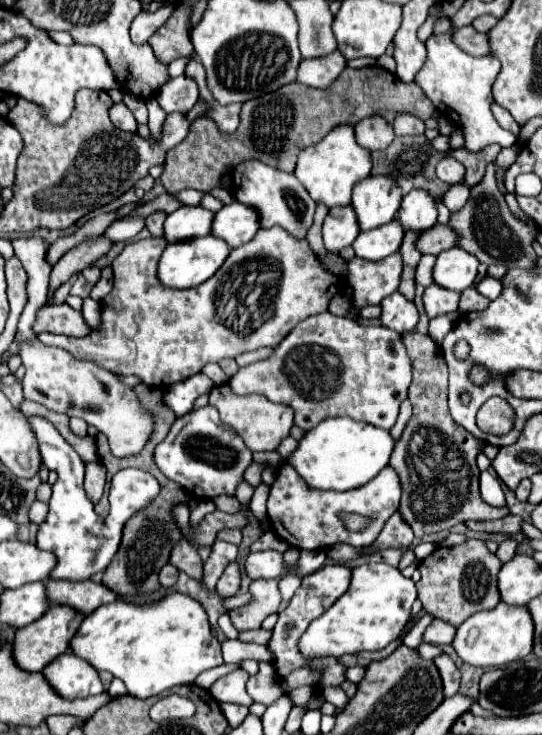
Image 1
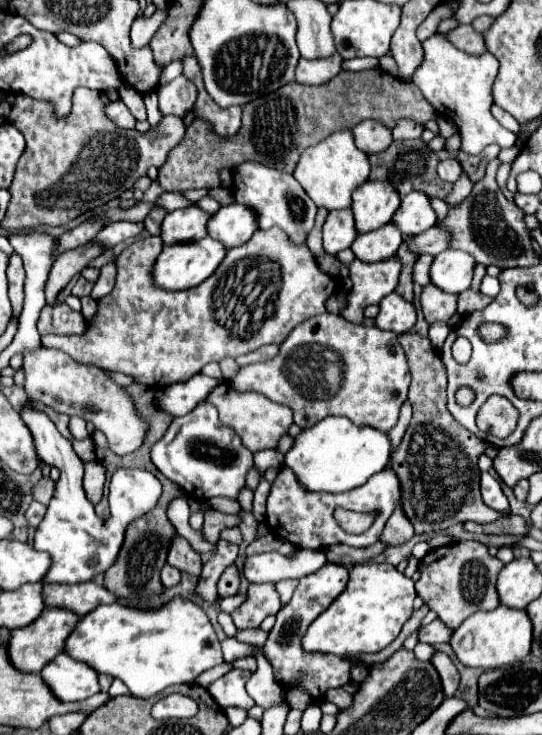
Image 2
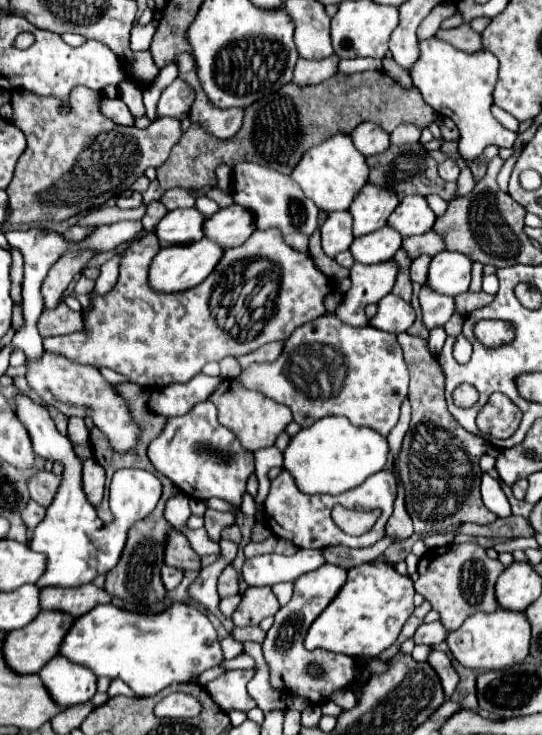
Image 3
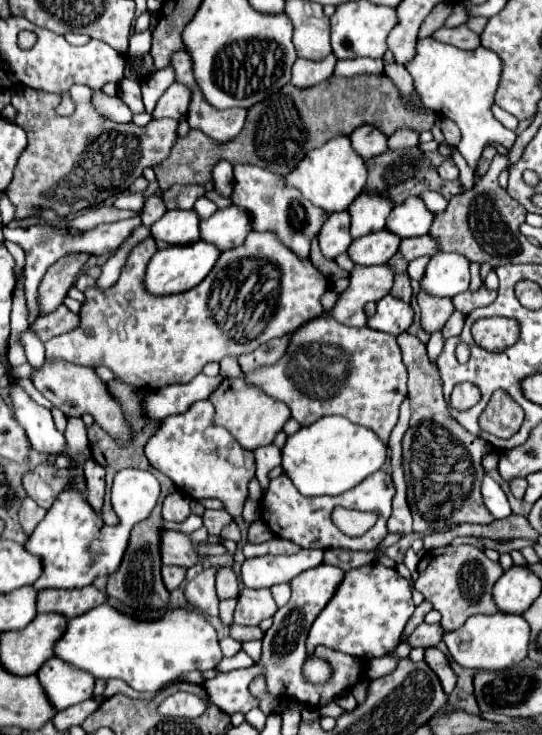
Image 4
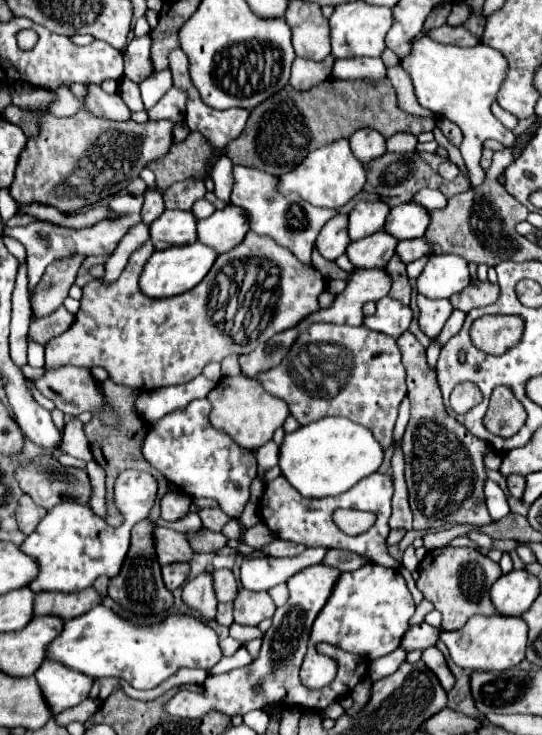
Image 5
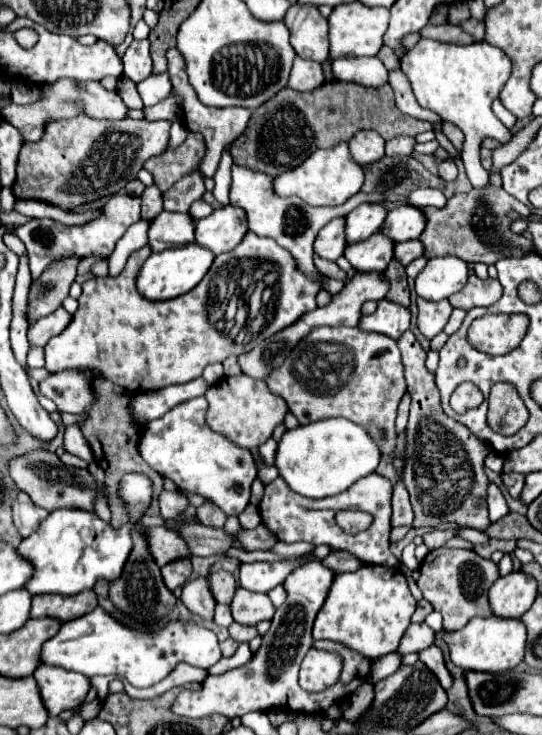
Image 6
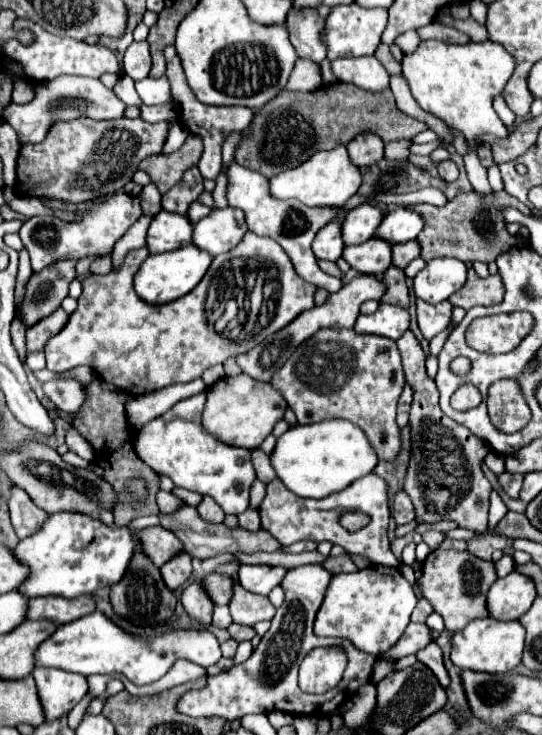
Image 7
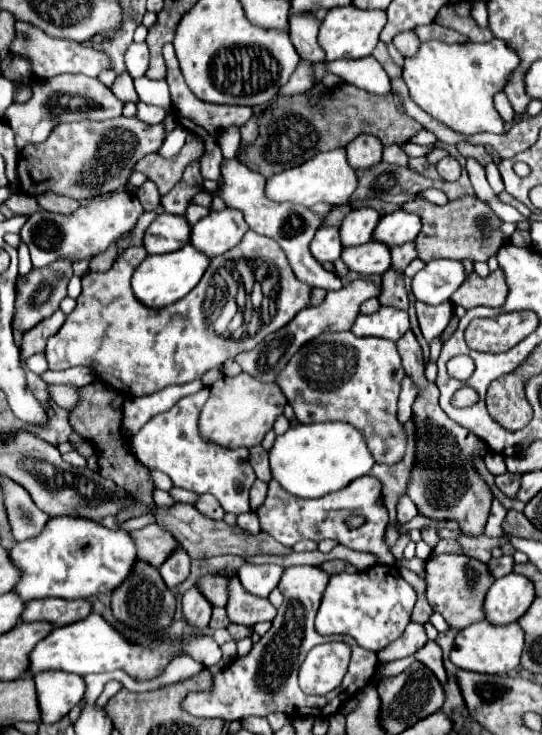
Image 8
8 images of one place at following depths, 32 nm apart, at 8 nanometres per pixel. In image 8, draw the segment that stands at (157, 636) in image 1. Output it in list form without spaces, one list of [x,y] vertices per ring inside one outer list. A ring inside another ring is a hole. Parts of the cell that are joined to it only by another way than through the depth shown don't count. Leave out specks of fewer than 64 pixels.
[[[90,614],[86,620],[54,628],[36,648],[30,652],[30,666],[26,676],[36,676],[38,672],[46,670],[62,670],[62,672],[74,672],[74,674],[90,674],[90,672],[112,672],[112,670],[124,670],[130,676],[136,678],[152,678],[156,676],[174,656],[188,654],[206,668],[218,664],[222,660],[220,646],[210,636],[194,636],[190,640],[184,640],[182,644],[172,642],[158,642],[150,648],[140,648],[122,638],[100,614]]]

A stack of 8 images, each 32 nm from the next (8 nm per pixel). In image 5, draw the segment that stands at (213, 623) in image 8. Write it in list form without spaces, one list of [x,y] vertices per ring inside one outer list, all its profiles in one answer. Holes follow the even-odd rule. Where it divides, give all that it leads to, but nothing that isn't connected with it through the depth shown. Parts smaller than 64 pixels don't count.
[[[224,602],[224,604],[218,604],[218,612],[216,612],[216,622],[222,624],[222,626],[230,626],[234,620],[232,620],[232,602]]]

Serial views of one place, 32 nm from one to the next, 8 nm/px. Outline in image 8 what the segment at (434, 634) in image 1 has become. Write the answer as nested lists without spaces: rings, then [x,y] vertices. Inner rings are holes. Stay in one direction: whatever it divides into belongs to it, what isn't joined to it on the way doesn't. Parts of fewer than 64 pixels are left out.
[[[410,622],[404,630],[404,634],[390,642],[386,648],[378,650],[378,660],[380,662],[390,662],[390,660],[398,660],[398,658],[406,658],[406,656],[412,656],[418,648],[422,648],[426,644],[426,632],[424,632],[424,626],[422,624],[416,624],[416,622]]]

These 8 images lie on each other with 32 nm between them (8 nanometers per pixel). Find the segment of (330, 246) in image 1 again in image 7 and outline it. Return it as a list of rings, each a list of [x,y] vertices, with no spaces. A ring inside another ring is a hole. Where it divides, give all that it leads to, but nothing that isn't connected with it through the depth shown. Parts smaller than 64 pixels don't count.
[[[330,222],[326,224],[322,230],[318,230],[314,242],[312,242],[312,252],[318,260],[332,260],[336,262],[344,250],[342,244],[342,236],[340,236],[340,224],[338,222]]]

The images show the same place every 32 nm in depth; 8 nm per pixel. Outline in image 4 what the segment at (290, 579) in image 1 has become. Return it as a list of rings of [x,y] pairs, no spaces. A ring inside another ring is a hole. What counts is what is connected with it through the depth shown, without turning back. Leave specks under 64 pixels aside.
[[[276,584],[270,588],[270,592],[272,592],[278,606],[284,606],[290,600],[290,586],[288,584]]]

